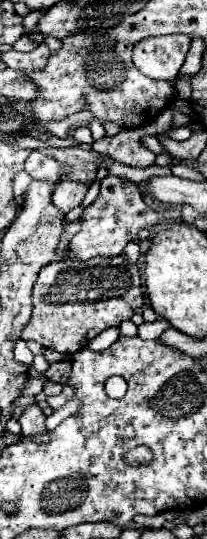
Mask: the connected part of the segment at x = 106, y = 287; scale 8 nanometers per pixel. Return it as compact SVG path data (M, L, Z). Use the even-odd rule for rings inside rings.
M124 256L50 262L38 274L32 304L34 312L24 326L24 340L34 340L60 354L74 354L86 348L102 330L130 320L134 310L144 304L140 272L136 266L128 264Z

